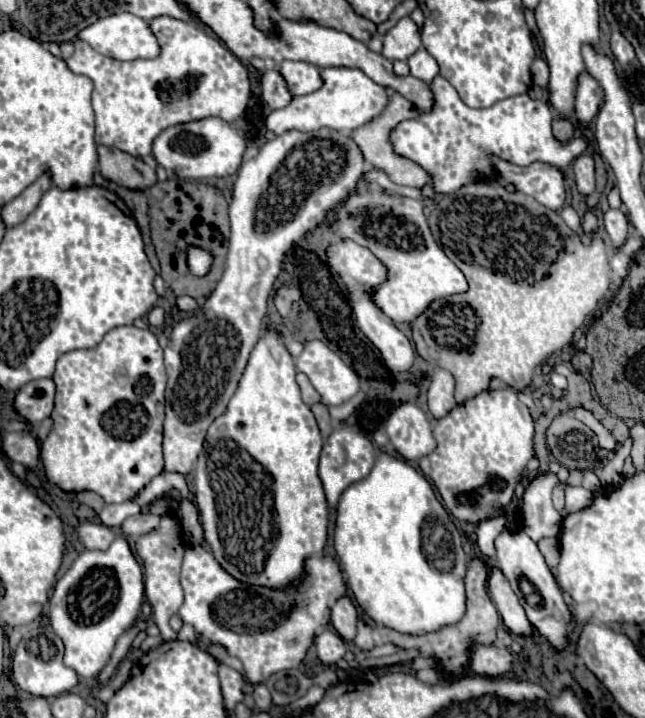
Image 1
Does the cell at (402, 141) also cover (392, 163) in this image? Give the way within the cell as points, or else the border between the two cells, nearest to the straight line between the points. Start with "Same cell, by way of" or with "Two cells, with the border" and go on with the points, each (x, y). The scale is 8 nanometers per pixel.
Two cells, with the border (417, 118), (400, 122), (396, 129), (392, 130), (391, 141), (392, 148), (395, 148), (395, 151), (400, 156), (415, 161), (421, 167)

